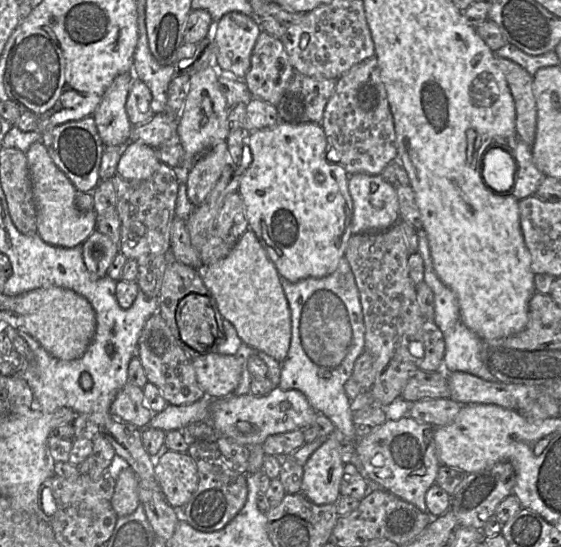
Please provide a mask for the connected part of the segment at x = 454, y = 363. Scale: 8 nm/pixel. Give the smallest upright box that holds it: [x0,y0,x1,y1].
[417,229,497,381]

